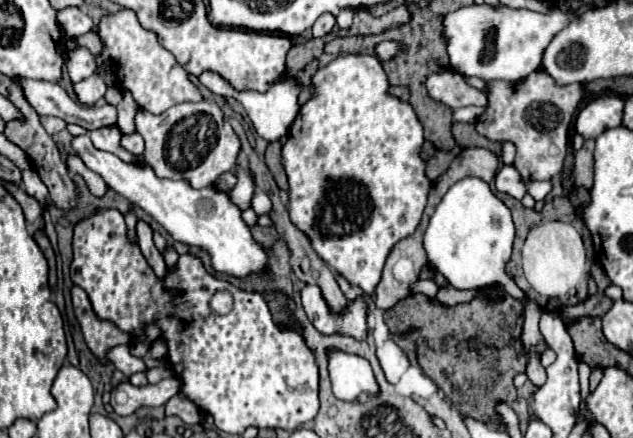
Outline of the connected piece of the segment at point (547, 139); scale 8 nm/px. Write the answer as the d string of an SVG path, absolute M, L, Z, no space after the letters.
M537 69L519 83L491 81L489 87L485 87L485 93L489 105L475 123L477 133L491 141L515 143L515 167L523 179L549 181L553 175L561 173L569 145L569 125L585 95L583 85L557 87L547 73Z

